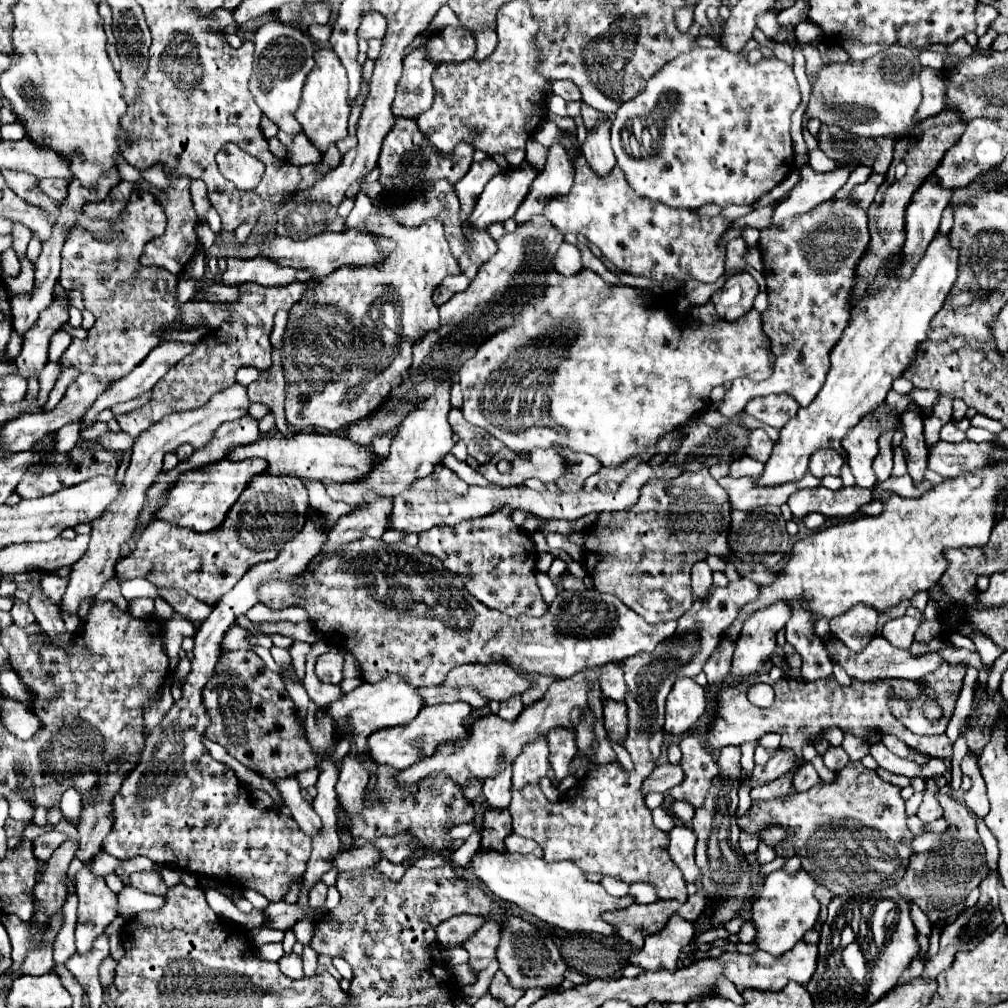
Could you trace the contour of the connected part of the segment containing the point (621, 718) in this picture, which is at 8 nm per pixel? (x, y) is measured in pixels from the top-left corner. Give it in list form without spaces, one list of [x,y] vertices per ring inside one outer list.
[[[606,699],[604,705],[604,729],[612,743],[622,745],[628,735],[628,711],[624,703]]]

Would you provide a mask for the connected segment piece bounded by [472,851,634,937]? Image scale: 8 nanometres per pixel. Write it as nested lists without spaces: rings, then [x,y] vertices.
[[[480,851],[472,859],[474,875],[486,883],[492,895],[518,905],[526,913],[542,919],[552,927],[560,927],[564,931],[582,931],[582,933],[598,933],[612,937],[616,935],[616,927],[602,919],[608,911],[618,911],[632,905],[634,897],[626,895],[622,899],[610,897],[600,883],[588,881],[582,871],[572,861],[548,863],[536,855],[522,853],[498,853],[498,851]]]

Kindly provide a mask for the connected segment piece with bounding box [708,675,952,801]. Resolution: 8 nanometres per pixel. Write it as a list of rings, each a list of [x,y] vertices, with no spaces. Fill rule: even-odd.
[[[834,675],[826,679],[816,681],[804,681],[804,679],[780,679],[776,685],[772,685],[776,691],[776,701],[770,709],[754,707],[748,701],[748,685],[736,685],[736,687],[724,687],[718,695],[718,715],[714,719],[714,725],[710,729],[708,741],[712,747],[722,749],[726,745],[742,745],[744,741],[758,741],[762,735],[774,731],[782,735],[782,749],[794,751],[796,755],[796,767],[792,767],[788,773],[772,781],[770,785],[762,785],[758,789],[750,791],[752,801],[770,801],[770,799],[784,799],[794,793],[792,779],[798,771],[798,767],[804,763],[802,759],[802,747],[806,743],[814,743],[818,737],[824,737],[824,733],[830,727],[840,727],[842,733],[850,733],[860,739],[868,739],[870,733],[878,735],[894,735],[900,741],[904,741],[910,749],[936,759],[952,759],[952,743],[946,735],[930,735],[920,737],[908,731],[890,711],[888,701],[890,699],[916,699],[926,691],[926,685],[922,681],[906,681],[906,679],[890,679],[890,681],[872,681],[864,683],[858,679],[852,679],[852,683],[840,685]]]

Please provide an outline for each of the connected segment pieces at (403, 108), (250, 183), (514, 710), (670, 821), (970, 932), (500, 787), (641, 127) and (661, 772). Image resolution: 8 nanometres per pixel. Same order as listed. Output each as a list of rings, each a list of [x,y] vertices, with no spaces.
[[[424,43],[404,57],[404,73],[396,87],[396,99],[392,103],[392,113],[396,117],[416,119],[420,113],[428,111],[434,99],[434,89],[430,75],[436,63],[430,63],[424,51]]]
[[[226,143],[218,151],[216,163],[218,163],[220,173],[226,179],[230,179],[238,189],[244,189],[244,191],[256,189],[264,173],[264,165],[234,143]]]
[[[514,695],[514,697],[510,697],[508,701],[502,701],[500,703],[500,711],[498,711],[498,715],[502,717],[502,719],[514,719],[514,717],[518,717],[518,713],[524,709],[524,705],[522,705],[522,699],[520,699],[520,695]]]
[[[663,806],[652,810],[654,825],[661,831],[669,832],[674,828],[674,819]]]
[[[994,869],[988,871],[988,875],[980,881],[980,899],[974,907],[966,909],[962,915],[958,915],[956,921],[952,921],[944,931],[946,935],[940,935],[940,951],[936,953],[936,957],[932,957],[928,963],[926,963],[926,977],[936,977],[940,971],[944,971],[948,965],[952,965],[954,961],[954,955],[958,951],[968,951],[968,949],[974,949],[990,931],[994,931],[1000,923],[1002,923],[1002,913],[998,909],[998,887],[1000,887],[1000,877]]]
[[[510,765],[498,773],[498,777],[492,777],[490,781],[484,781],[484,797],[490,809],[506,809],[510,803],[510,777],[512,769]]]
[[[696,47],[664,65],[638,97],[630,99],[614,113],[610,131],[612,149],[628,185],[640,197],[674,209],[700,209],[710,203],[718,207],[752,205],[792,171],[794,149],[790,139],[790,117],[798,103],[800,89],[788,63],[772,57],[750,65],[746,57],[722,47]]]
[[[672,763],[658,765],[654,773],[650,773],[642,783],[642,793],[652,793],[652,791],[668,793],[680,781],[682,781],[682,769],[678,769],[678,765],[672,765]]]

